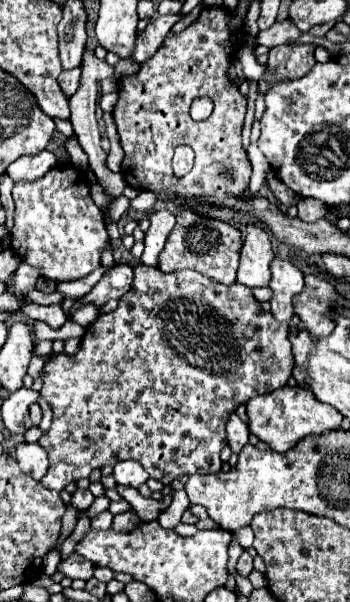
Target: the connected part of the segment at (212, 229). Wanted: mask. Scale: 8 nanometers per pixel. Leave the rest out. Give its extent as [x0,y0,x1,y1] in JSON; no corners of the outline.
[158,210,242,284]

